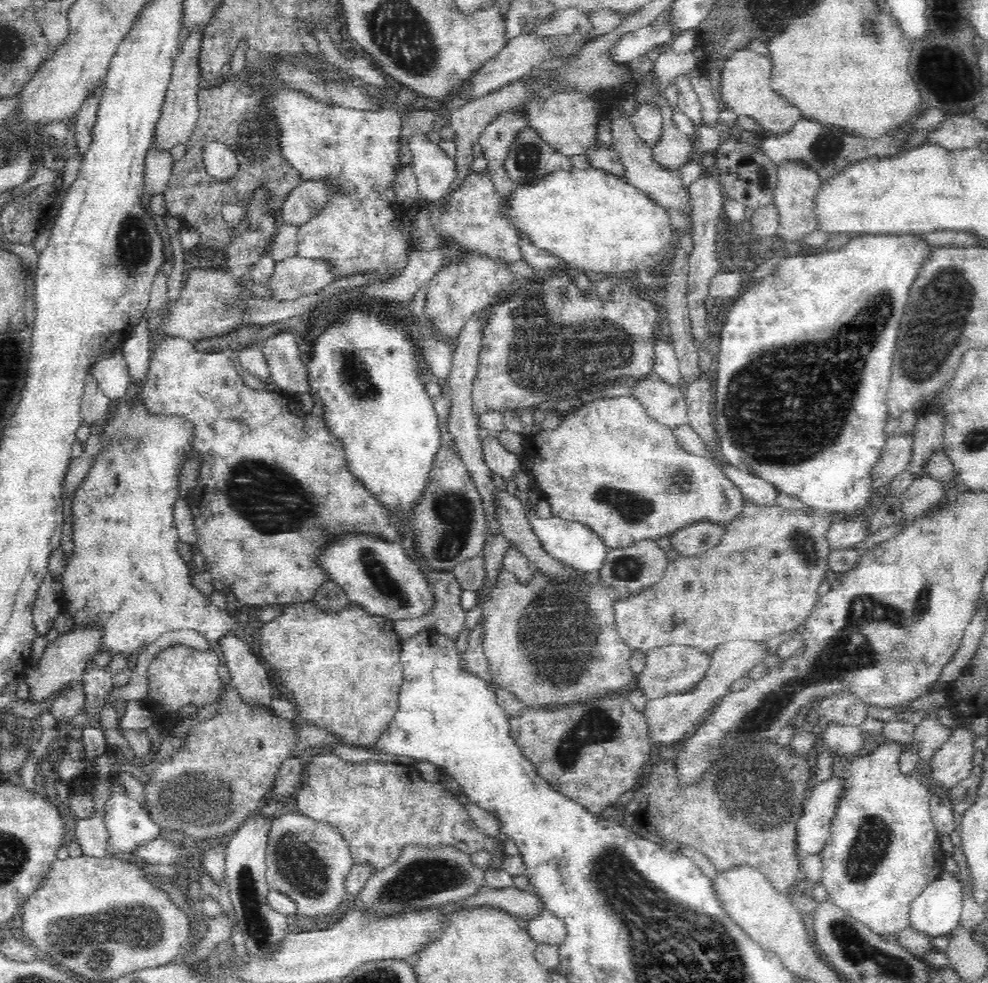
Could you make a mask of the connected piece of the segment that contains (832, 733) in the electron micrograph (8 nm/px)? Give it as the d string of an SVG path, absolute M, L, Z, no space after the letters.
M830 721L826 724L824 732L820 729L820 740L823 744L828 746L828 750L834 757L852 757L857 754L864 746L864 731L861 731L860 727L842 725Z

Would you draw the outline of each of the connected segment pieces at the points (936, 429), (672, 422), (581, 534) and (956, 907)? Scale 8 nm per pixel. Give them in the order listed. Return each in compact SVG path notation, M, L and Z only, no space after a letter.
M932 410L922 414L914 423L911 437L912 452L905 469L916 476L916 481L920 481L930 456L943 451L943 418Z
M649 377L631 387L631 395L654 422L672 428L688 422L686 399L681 386L668 386L662 379Z
M526 509L526 516L545 552L556 561L572 569L593 575L604 567L611 548L600 539L596 532L590 530L590 527L581 522L566 521L558 517L541 518L536 510L529 512L529 509Z
M943 870L907 908L907 926L932 939L948 934L959 922L962 887L958 877Z

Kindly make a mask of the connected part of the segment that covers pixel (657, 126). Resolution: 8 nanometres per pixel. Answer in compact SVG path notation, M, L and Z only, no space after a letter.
M639 101L638 108L630 116L630 123L638 137L651 148L662 134L662 107L655 102Z

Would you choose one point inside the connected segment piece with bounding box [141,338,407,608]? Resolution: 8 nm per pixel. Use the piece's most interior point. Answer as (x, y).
(264, 540)

